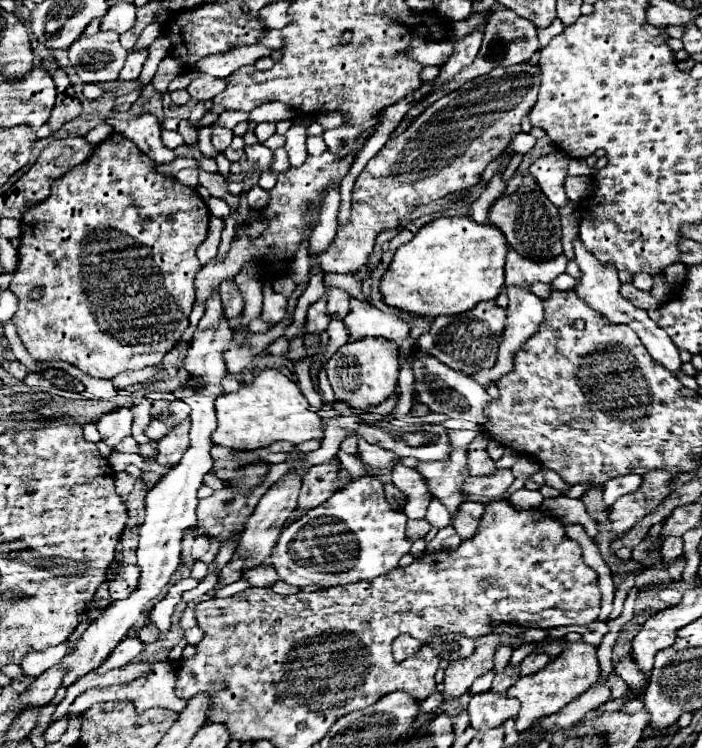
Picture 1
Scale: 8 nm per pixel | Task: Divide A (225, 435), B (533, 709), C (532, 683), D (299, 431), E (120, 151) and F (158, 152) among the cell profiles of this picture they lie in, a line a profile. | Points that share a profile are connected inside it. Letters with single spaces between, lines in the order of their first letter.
A D
B C
E
F

